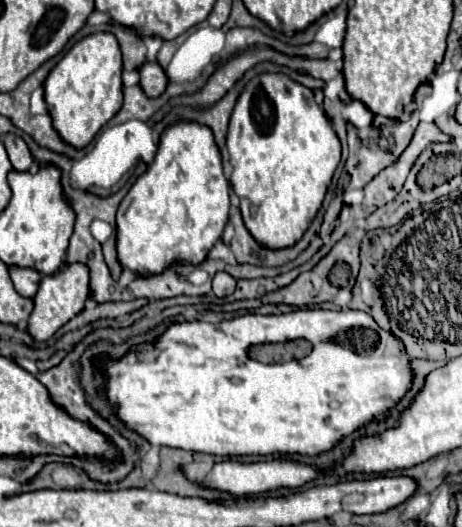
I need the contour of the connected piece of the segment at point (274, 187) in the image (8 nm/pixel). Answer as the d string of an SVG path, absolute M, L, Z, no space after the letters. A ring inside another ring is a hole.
M260 73L252 77L234 105L226 149L228 163L232 167L230 183L234 193L240 197L240 211L248 231L270 249L294 245L320 209L332 175L340 163L340 139L330 117L326 117L326 111L314 103L314 91L284 73Z

